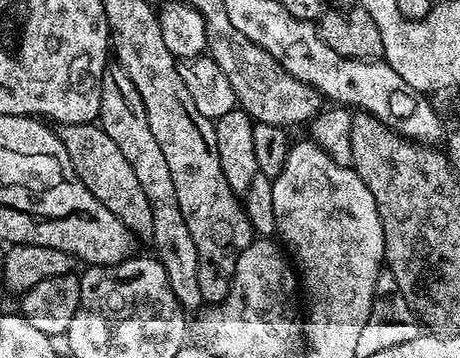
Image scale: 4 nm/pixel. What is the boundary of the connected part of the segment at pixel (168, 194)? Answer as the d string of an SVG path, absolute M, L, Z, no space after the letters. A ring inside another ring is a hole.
M118 64L108 65L103 74L101 84L101 108L97 119L98 125L121 148L121 156L129 160L129 168L137 175L145 196L149 196L149 204L153 208L153 250L154 257L165 268L165 276L169 276L169 288L173 288L173 296L177 296L179 305L184 311L195 312L204 305L201 288L197 284L197 244L193 244L193 236L189 236L189 228L185 224L185 216L181 216L181 204L177 204L177 188L173 188L173 176L169 173L169 164L161 148L157 145L153 131L149 128L149 116L145 112L145 100L141 100L141 92L129 80L129 72Z

